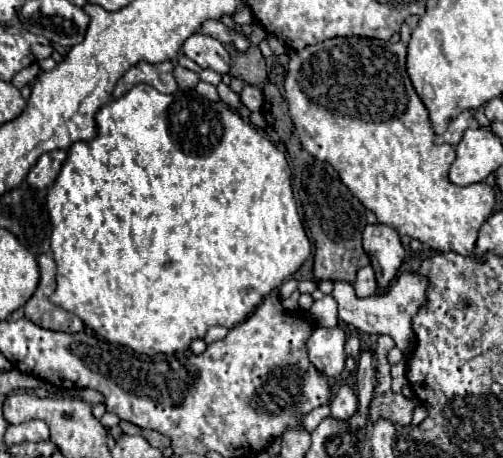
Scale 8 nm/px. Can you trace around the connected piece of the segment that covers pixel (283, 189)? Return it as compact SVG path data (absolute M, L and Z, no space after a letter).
M135 85L123 97L107 103L95 115L97 135L91 141L77 141L71 145L67 161L63 163L55 183L47 193L47 209L53 225L51 251L57 263L57 289L51 295L55 305L75 313L89 329L107 339L131 347L135 353L155 357L157 353L173 355L189 349L191 341L203 339L213 325L235 327L245 321L255 307L283 281L287 281L309 257L311 243L297 213L297 203L291 189L291 169L285 155L265 137L261 137L251 123L225 103L213 103L197 91L175 91L171 95L159 93L151 85Z

